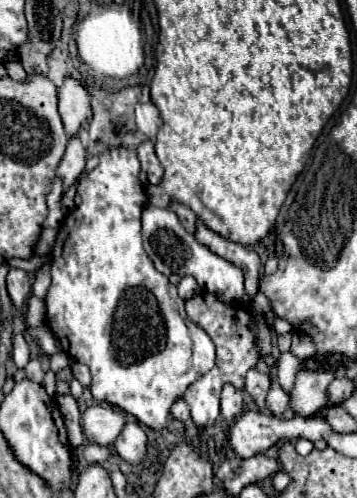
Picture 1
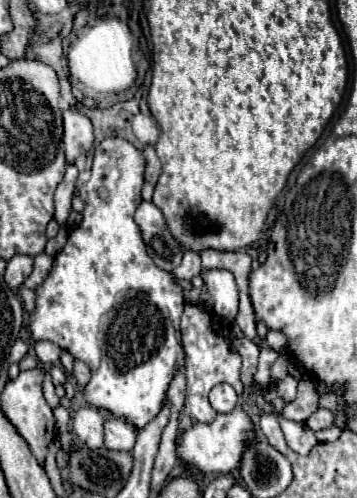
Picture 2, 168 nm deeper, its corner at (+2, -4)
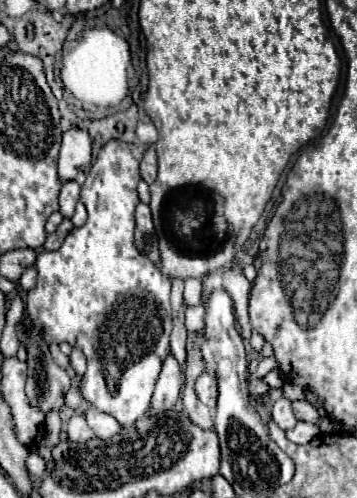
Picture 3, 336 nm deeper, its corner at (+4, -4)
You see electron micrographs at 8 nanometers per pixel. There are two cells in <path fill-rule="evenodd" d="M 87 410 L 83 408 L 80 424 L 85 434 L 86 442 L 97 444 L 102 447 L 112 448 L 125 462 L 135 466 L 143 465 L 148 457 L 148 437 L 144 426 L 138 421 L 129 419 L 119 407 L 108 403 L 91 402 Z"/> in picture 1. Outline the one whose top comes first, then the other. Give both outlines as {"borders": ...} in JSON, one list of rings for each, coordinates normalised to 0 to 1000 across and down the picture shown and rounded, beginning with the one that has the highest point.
{"borders":[[[[255,807],[244,823],[232,819],[224,851],[241,888],[317,900],[322,884],[342,871],[359,835],[333,817],[303,809]]],[[[356,843],[353,855],[345,859],[342,871],[333,871],[322,884],[314,904],[359,932],[401,934],[415,918],[415,878],[403,855],[381,843]]]]}

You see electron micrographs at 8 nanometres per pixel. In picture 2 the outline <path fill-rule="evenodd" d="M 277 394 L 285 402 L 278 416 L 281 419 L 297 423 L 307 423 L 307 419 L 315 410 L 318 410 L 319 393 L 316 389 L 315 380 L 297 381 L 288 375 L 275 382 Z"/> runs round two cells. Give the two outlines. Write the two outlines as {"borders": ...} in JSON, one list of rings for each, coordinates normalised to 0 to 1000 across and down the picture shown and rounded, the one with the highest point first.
{"borders":[[[[807,753],[790,759],[784,765],[770,767],[770,779],[776,779],[776,791],[796,803],[796,807],[815,807],[832,793],[835,765],[821,755]]],[[[840,763],[832,773],[832,793],[801,807],[779,835],[787,841],[832,849],[860,849],[860,841],[882,823],[891,823],[894,789],[885,781],[882,763]]]]}

